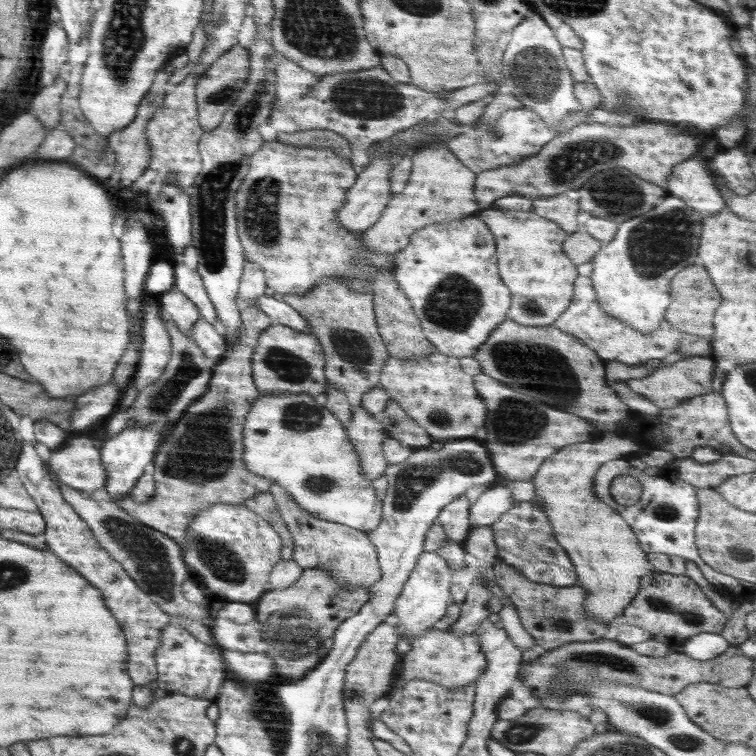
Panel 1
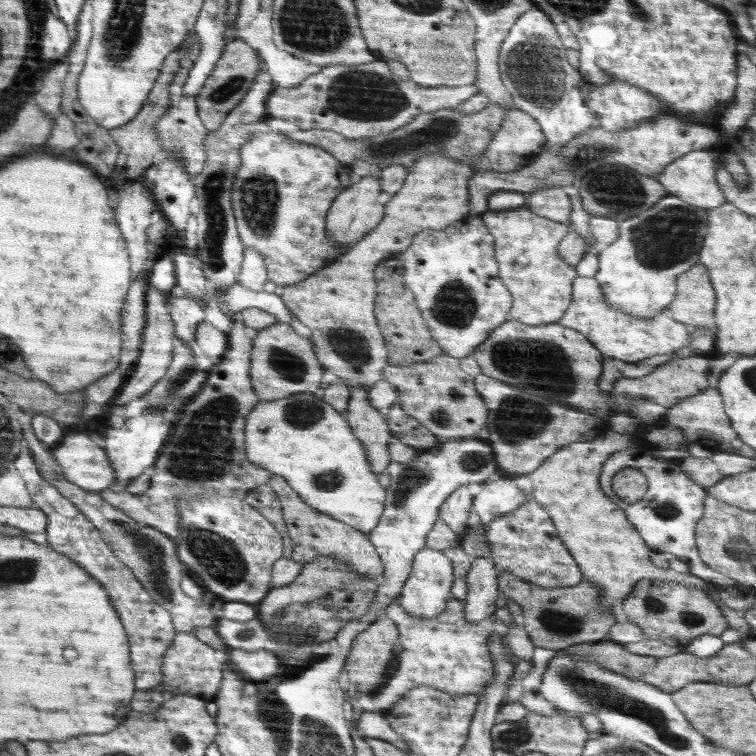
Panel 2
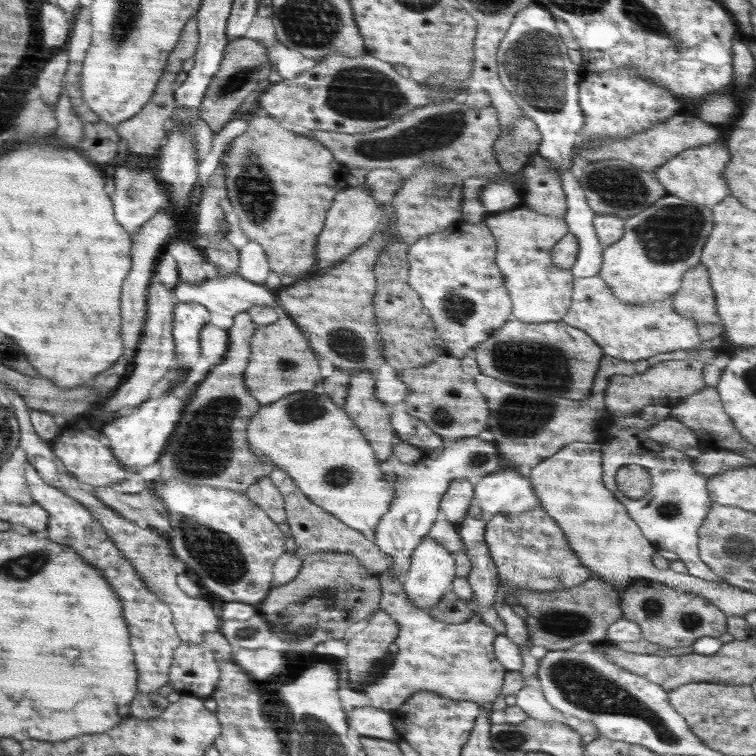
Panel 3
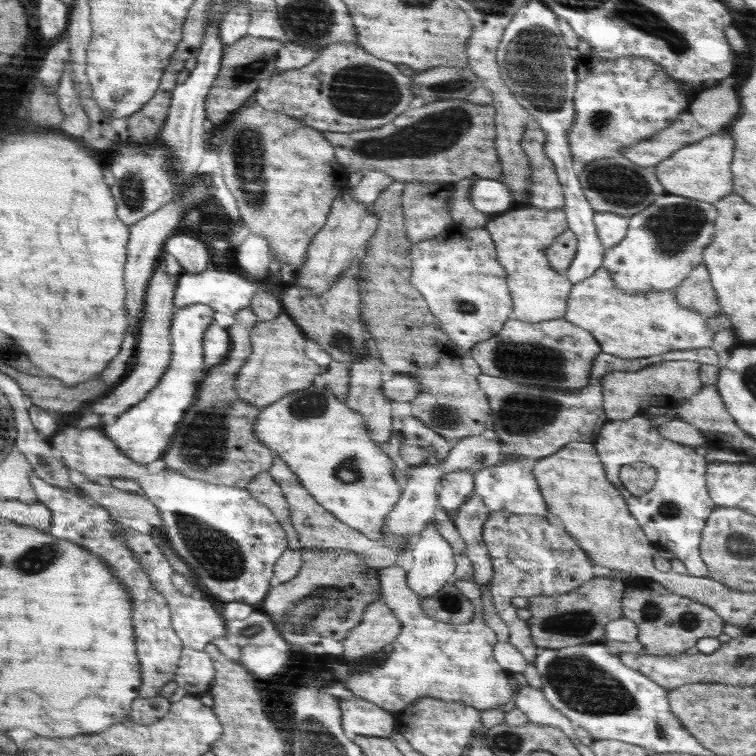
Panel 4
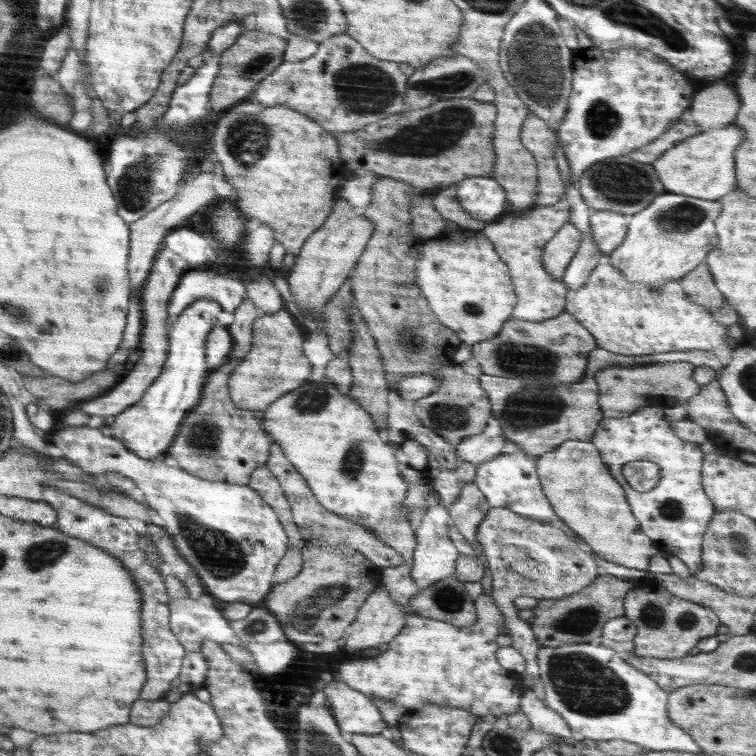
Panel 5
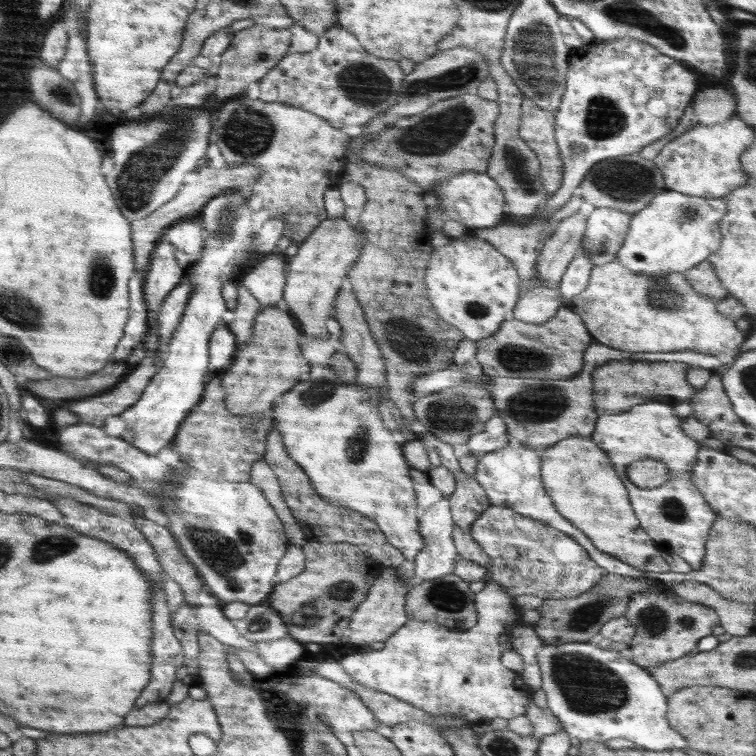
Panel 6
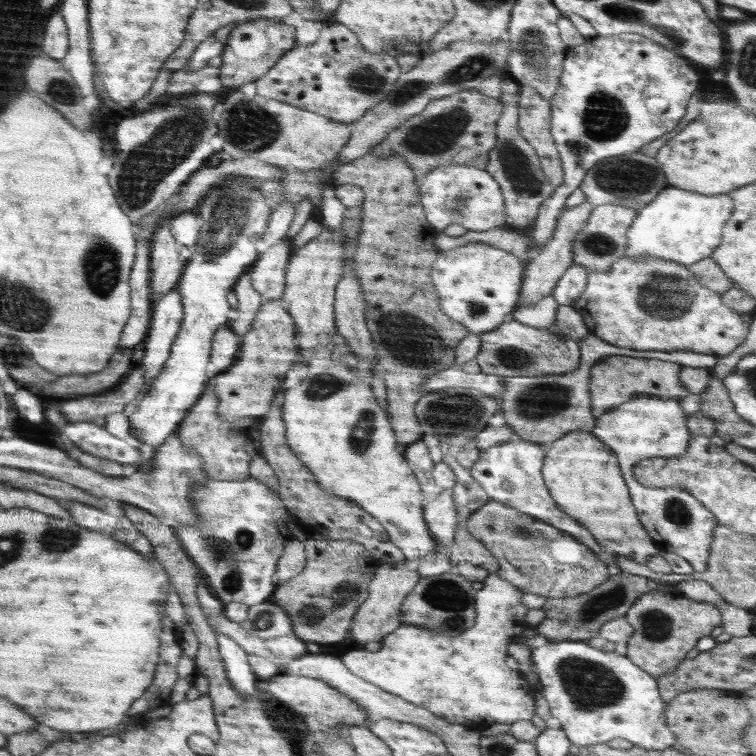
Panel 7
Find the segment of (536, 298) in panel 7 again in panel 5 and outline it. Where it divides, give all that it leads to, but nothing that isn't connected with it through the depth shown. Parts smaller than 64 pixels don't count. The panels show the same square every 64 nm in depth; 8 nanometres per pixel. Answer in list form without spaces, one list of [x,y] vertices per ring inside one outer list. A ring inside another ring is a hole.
[[[568,220],[544,246],[543,265],[546,272],[555,278],[563,278],[572,257],[580,246],[580,232]]]

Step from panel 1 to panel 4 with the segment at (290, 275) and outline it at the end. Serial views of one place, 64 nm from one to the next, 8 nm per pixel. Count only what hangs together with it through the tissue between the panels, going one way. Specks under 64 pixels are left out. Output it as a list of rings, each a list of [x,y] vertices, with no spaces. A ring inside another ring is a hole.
[[[258,103],[238,108],[232,112],[230,120],[216,131],[223,131],[223,136],[224,132],[233,132],[224,138],[219,158],[224,182],[236,198],[244,226],[248,226],[252,234],[264,236],[271,256],[278,256],[280,267],[288,264],[293,272],[302,269],[308,258],[308,246],[314,234],[324,226],[334,199],[351,184],[348,180],[350,172],[336,160],[334,148],[322,131],[304,126],[300,120],[282,112],[270,112]]]

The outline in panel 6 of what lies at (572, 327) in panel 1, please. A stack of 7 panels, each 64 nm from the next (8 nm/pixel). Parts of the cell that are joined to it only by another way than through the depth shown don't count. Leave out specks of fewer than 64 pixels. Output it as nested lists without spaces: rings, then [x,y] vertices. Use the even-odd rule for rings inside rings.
[[[615,258],[608,264],[600,266],[594,265],[586,288],[584,288],[583,292],[580,292],[580,295],[574,296],[570,300],[570,303],[566,305],[566,308],[582,319],[588,333],[593,337],[593,341],[602,344],[603,346],[608,346],[608,348],[624,352],[674,352],[692,350],[717,355],[719,352],[737,350],[745,342],[744,336],[748,332],[745,332],[744,334],[738,332],[738,330],[734,328],[735,321],[722,318],[722,316],[716,312],[715,304],[716,303],[712,303],[707,297],[693,292],[692,288],[685,282],[684,273],[666,273],[665,276],[660,276],[658,279],[648,279],[647,277],[644,277],[643,274],[634,274],[630,272],[628,268],[624,267],[624,264],[620,264],[620,260]]]

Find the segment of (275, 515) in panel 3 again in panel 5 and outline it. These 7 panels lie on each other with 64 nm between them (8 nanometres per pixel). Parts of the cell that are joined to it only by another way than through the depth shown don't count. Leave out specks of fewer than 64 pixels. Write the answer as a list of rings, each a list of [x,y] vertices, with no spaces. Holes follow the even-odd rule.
[[[260,466],[260,468],[256,468],[252,472],[247,485],[254,488],[262,496],[262,500],[277,514],[278,520],[287,534],[289,547],[301,550],[306,545],[304,538],[294,524],[293,514],[282,487],[279,485],[277,478],[268,470],[268,467]]]

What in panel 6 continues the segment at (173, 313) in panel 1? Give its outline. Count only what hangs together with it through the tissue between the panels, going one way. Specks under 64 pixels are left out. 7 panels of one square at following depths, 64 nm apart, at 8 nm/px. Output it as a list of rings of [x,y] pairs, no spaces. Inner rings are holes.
[[[238,188],[238,194],[236,192],[226,192],[226,194],[220,194],[212,200],[208,200],[202,208],[202,216],[198,216],[198,218],[204,220],[204,230],[206,230],[204,244],[202,244],[202,256],[186,269],[186,278],[189,278],[191,282],[195,282],[195,292],[188,300],[180,324],[169,339],[159,371],[150,379],[138,402],[135,402],[120,414],[120,418],[126,424],[128,440],[132,442],[132,446],[136,446],[144,454],[156,455],[162,448],[166,448],[170,442],[173,442],[180,428],[180,423],[186,419],[186,416],[191,412],[191,408],[194,408],[202,398],[204,387],[206,387],[209,379],[207,372],[210,338],[216,327],[223,325],[222,314],[227,310],[221,294],[223,280],[236,279],[236,274],[242,270],[243,265],[254,262],[255,249],[253,241],[256,238],[257,231],[254,230],[253,216],[261,209],[258,208],[260,202],[256,202],[256,204],[254,202],[256,202],[254,198],[246,200]]]

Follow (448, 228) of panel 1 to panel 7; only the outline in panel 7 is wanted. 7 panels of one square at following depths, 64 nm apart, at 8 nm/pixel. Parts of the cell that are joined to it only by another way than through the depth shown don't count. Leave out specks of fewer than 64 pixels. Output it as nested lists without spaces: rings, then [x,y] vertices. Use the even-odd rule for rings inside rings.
[[[466,243],[450,250],[441,250],[429,276],[431,287],[438,294],[440,311],[450,320],[464,324],[470,335],[480,337],[496,330],[520,304],[524,278],[520,260],[510,252],[486,243]]]

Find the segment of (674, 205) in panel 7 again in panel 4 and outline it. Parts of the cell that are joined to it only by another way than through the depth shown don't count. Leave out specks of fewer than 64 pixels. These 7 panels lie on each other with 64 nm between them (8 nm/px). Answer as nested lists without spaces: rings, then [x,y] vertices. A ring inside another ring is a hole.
[[[660,196],[648,208],[628,217],[627,231],[616,246],[606,249],[602,267],[607,271],[616,289],[626,295],[644,295],[648,292],[663,292],[678,289],[696,266],[702,265],[702,252],[714,236],[714,225],[718,210],[714,204],[700,200],[685,199],[684,196]]]

